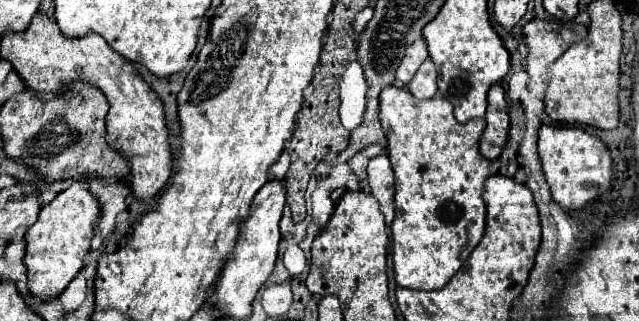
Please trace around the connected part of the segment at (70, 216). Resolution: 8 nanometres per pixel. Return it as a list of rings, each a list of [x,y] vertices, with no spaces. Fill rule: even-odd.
[[[74,182],[68,190],[60,192],[50,204],[42,206],[38,220],[28,228],[26,242],[26,274],[28,274],[28,290],[32,296],[40,300],[58,298],[64,288],[74,280],[74,276],[84,266],[84,256],[90,250],[92,240],[92,222],[100,214],[100,204],[96,204],[94,196],[84,188],[86,182]]]

